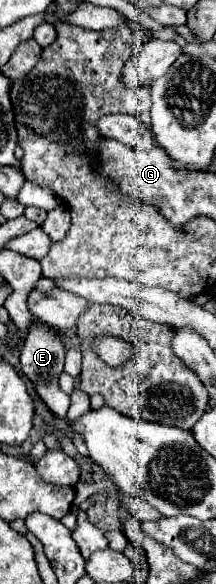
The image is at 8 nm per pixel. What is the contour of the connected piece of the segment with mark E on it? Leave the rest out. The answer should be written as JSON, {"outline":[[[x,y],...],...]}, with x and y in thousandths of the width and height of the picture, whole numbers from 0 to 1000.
{"outline":[[[157,548],[148,565],[130,568],[130,582],[111,586],[102,606],[93,606],[102,637],[148,651],[167,671],[213,688],[213,695],[287,716],[306,712],[306,702],[324,695],[324,678],[269,664],[269,644],[296,637],[296,613],[306,613],[306,592],[287,586],[287,572],[250,558],[222,558],[213,551],[185,551],[185,548]]]}

